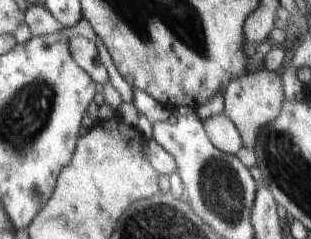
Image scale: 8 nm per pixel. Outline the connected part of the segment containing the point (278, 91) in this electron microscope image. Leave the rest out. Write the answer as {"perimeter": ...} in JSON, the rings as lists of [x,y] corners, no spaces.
{"perimeter":[[[262,67],[260,70],[253,70],[244,77],[234,79],[229,83],[223,99],[224,112],[237,125],[244,140],[244,146],[254,150],[262,129],[268,127],[269,124],[280,117],[285,102],[281,76],[276,74],[275,71],[269,71]]]}

